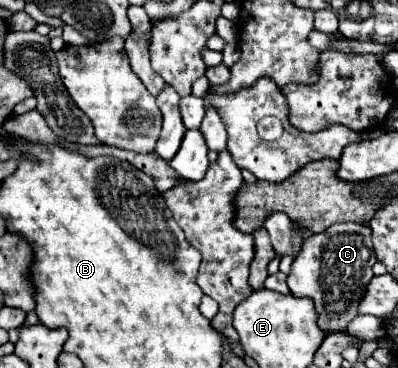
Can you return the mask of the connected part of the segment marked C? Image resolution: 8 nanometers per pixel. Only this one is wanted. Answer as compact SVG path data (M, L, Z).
M334 223L322 233L312 235L304 243L300 255L292 263L288 275L290 293L296 297L310 297L318 313L318 327L324 333L344 331L346 325L358 315L358 305L364 297L366 285L374 277L372 265L376 253L372 247L370 227L362 223Z

